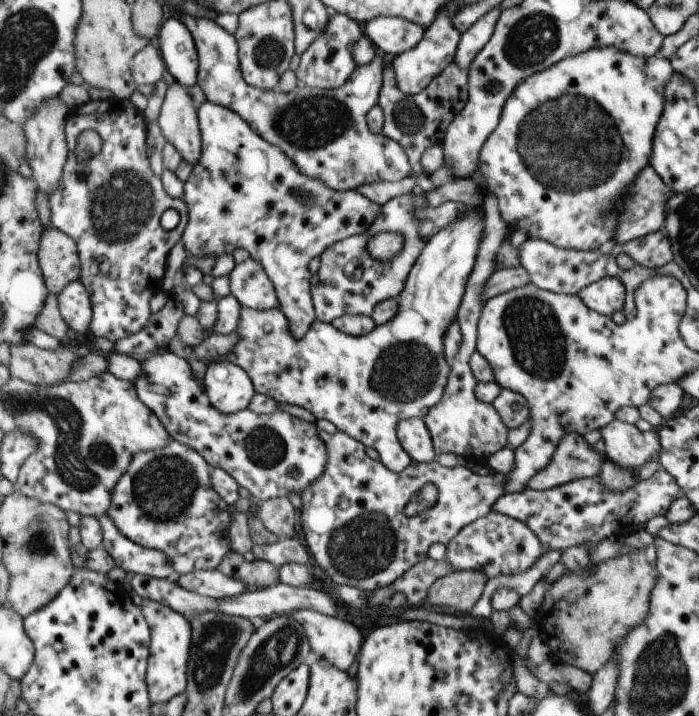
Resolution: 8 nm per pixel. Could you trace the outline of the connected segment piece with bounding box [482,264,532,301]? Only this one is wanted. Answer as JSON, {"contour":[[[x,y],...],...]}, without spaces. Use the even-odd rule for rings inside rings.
{"contour":[[[518,264],[514,268],[502,268],[497,269],[492,276],[488,279],[488,282],[484,284],[484,290],[482,290],[482,300],[491,299],[493,296],[520,288],[525,284],[532,283],[530,276],[528,276],[528,270]]]}

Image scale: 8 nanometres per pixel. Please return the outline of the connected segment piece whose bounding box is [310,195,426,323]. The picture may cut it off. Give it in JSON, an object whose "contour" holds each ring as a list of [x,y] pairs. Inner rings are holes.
{"contour":[[[413,195],[396,196],[396,198],[392,198],[386,204],[381,205],[380,214],[375,217],[372,226],[364,234],[346,237],[344,240],[336,242],[336,244],[332,244],[330,248],[327,248],[321,254],[321,266],[315,274],[311,274],[310,279],[312,304],[314,305],[317,319],[325,323],[331,323],[335,318],[342,315],[371,316],[374,307],[379,302],[397,299],[402,290],[404,290],[408,273],[412,266],[414,266],[418,256],[422,254],[424,246],[426,246],[426,240],[420,238],[420,222],[414,216]],[[380,232],[396,232],[396,234],[404,236],[402,252],[396,254],[388,262],[374,260],[374,257],[370,256],[370,253],[367,251],[368,240],[374,234],[380,234]]]}

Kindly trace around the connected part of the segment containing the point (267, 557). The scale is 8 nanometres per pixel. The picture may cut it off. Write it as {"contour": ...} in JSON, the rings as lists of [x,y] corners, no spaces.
{"contour":[[[279,539],[270,545],[253,545],[256,559],[272,563],[280,568],[284,564],[309,564],[310,554],[298,539]]]}

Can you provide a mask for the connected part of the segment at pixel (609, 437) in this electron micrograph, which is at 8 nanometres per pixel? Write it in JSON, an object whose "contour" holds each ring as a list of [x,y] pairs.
{"contour":[[[618,419],[601,429],[605,460],[619,468],[640,470],[646,462],[660,458],[662,446],[656,430],[640,431],[636,425]]]}

